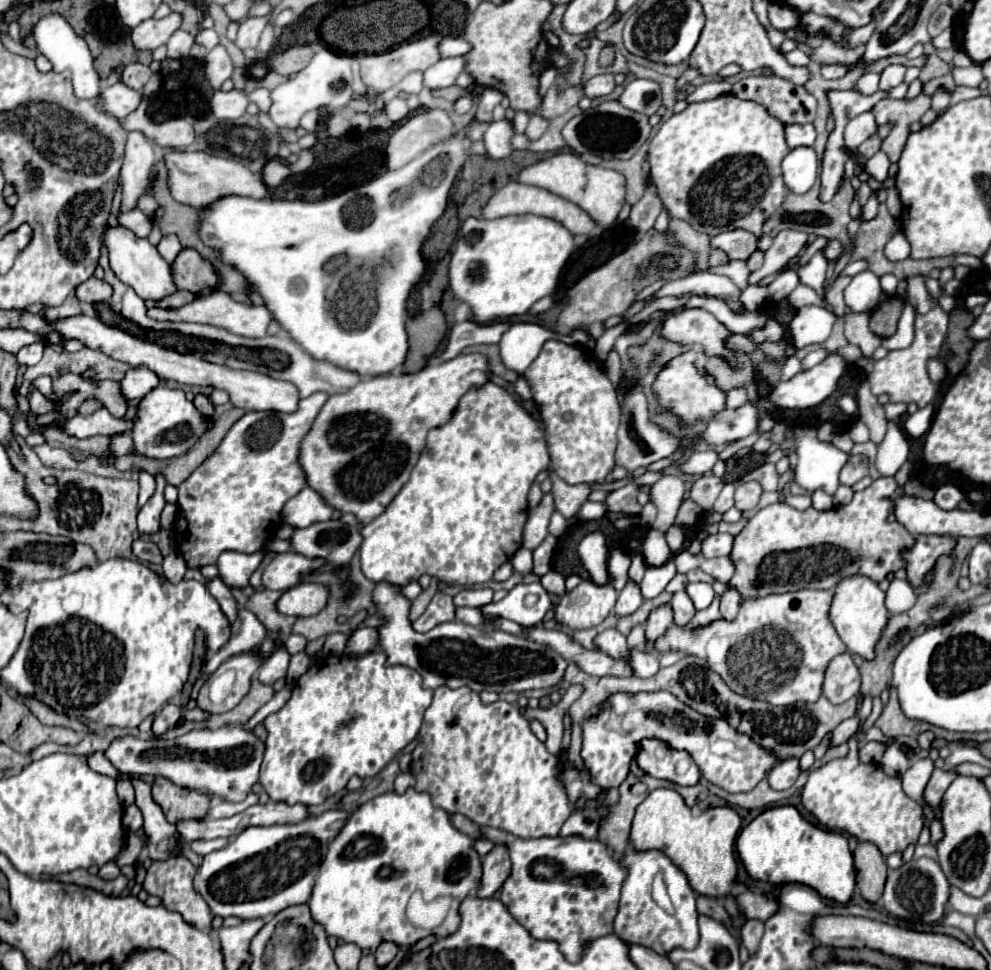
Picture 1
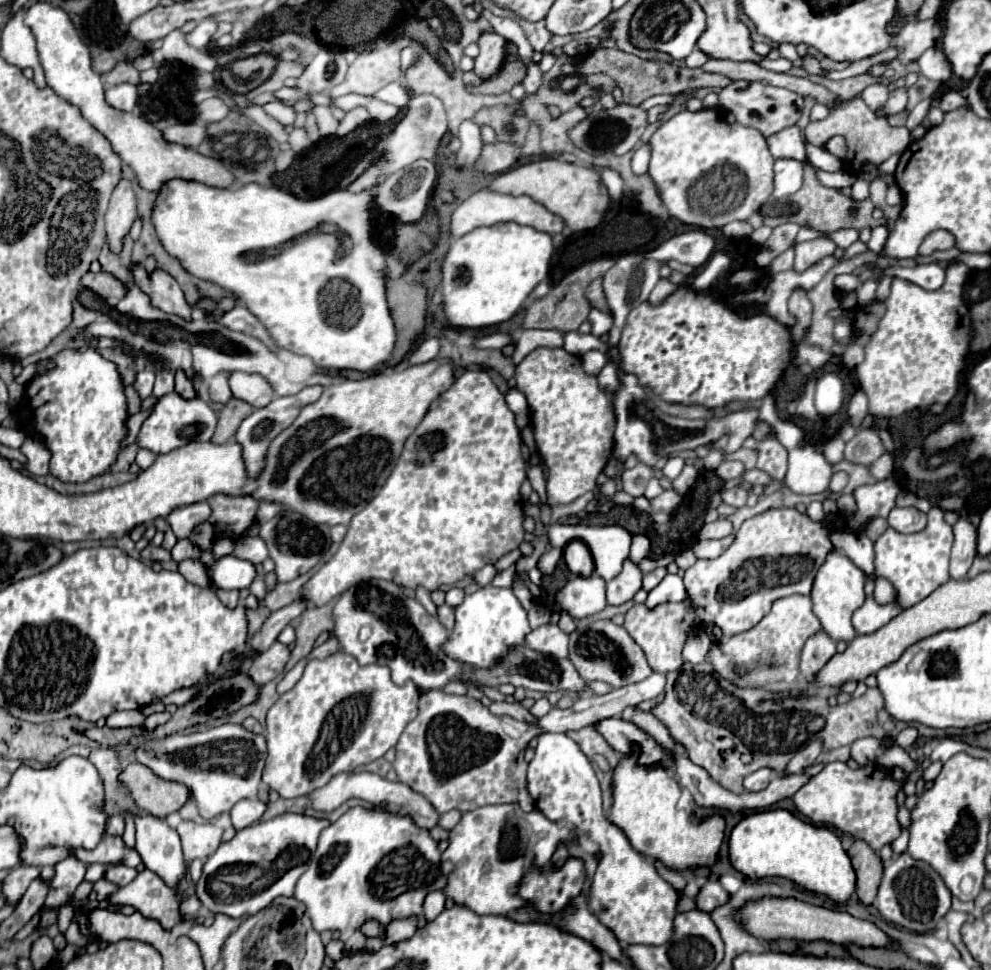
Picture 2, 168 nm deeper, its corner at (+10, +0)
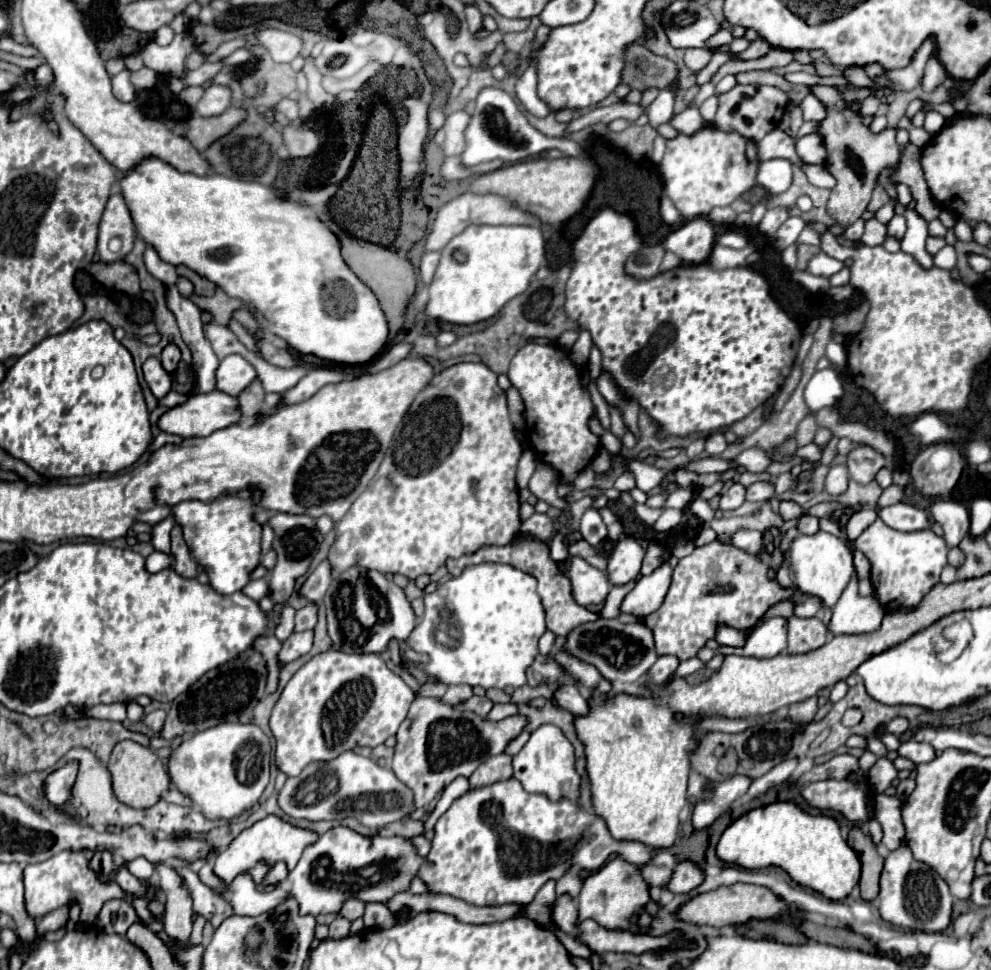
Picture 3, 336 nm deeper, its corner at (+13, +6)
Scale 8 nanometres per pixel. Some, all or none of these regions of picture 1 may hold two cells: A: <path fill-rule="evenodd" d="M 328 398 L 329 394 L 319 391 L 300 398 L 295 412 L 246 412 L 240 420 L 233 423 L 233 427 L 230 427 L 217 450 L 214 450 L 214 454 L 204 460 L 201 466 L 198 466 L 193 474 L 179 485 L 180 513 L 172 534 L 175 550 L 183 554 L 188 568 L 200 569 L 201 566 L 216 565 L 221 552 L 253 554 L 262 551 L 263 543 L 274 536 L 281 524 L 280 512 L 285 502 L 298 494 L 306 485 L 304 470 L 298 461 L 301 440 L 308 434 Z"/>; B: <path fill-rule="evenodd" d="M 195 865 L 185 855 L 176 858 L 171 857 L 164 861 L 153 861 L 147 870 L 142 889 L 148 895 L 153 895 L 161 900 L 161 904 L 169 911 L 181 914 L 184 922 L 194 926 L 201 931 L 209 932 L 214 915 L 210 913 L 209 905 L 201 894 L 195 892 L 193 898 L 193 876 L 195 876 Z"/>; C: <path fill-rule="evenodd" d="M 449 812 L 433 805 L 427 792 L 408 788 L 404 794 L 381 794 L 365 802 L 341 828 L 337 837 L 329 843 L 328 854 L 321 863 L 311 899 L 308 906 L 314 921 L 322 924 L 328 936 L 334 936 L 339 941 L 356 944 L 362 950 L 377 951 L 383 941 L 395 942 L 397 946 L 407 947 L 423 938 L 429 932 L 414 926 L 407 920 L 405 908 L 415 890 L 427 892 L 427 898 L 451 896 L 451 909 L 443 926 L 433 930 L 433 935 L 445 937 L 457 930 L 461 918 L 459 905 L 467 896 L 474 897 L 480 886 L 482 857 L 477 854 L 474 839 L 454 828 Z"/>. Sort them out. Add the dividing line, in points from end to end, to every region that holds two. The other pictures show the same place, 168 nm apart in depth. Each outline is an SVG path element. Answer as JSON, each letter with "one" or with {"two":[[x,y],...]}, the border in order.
{"A":"one","B":"one","C":"one"}

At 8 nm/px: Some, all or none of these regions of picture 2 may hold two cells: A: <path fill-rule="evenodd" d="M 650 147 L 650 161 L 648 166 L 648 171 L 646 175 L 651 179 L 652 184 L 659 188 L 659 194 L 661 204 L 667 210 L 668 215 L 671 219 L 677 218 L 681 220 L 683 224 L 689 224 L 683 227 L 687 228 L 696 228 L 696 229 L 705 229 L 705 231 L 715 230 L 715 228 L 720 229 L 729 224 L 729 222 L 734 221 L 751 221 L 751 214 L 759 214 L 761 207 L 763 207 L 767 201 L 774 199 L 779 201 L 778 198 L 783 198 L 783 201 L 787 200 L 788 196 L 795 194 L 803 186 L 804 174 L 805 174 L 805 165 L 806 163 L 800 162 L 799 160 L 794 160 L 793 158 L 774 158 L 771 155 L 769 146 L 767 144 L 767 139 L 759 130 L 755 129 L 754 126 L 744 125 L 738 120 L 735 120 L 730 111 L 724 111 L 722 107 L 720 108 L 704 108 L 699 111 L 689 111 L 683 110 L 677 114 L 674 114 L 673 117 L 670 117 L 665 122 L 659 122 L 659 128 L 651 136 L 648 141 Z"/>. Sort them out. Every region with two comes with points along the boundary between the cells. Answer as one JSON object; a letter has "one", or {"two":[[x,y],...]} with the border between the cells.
{"A":{"two":[[776,159],[773,163],[771,197]]}}

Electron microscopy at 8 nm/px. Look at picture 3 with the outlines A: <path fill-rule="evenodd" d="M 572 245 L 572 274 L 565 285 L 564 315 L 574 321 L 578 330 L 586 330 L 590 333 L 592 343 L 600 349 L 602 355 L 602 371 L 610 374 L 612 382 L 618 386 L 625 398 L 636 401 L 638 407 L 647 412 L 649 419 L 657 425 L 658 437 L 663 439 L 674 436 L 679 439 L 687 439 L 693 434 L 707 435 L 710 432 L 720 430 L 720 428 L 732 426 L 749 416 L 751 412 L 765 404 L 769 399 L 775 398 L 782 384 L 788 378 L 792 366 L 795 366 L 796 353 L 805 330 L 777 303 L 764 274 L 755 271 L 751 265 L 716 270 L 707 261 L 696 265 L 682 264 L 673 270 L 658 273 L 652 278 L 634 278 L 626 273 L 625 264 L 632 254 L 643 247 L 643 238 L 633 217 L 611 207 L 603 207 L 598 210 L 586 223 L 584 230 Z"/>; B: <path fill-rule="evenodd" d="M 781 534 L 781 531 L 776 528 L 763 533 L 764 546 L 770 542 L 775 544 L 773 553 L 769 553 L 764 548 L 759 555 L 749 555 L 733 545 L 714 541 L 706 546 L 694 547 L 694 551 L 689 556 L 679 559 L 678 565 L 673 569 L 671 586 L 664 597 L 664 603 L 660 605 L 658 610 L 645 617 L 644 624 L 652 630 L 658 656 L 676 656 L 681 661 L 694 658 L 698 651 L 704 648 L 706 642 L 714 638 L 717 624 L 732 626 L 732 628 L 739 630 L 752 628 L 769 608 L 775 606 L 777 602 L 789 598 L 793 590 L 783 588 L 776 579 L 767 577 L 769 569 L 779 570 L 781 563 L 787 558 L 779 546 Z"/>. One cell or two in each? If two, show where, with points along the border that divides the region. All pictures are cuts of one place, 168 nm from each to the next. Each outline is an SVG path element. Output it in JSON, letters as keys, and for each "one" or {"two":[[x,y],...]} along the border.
{"A":"one","B":"one"}

